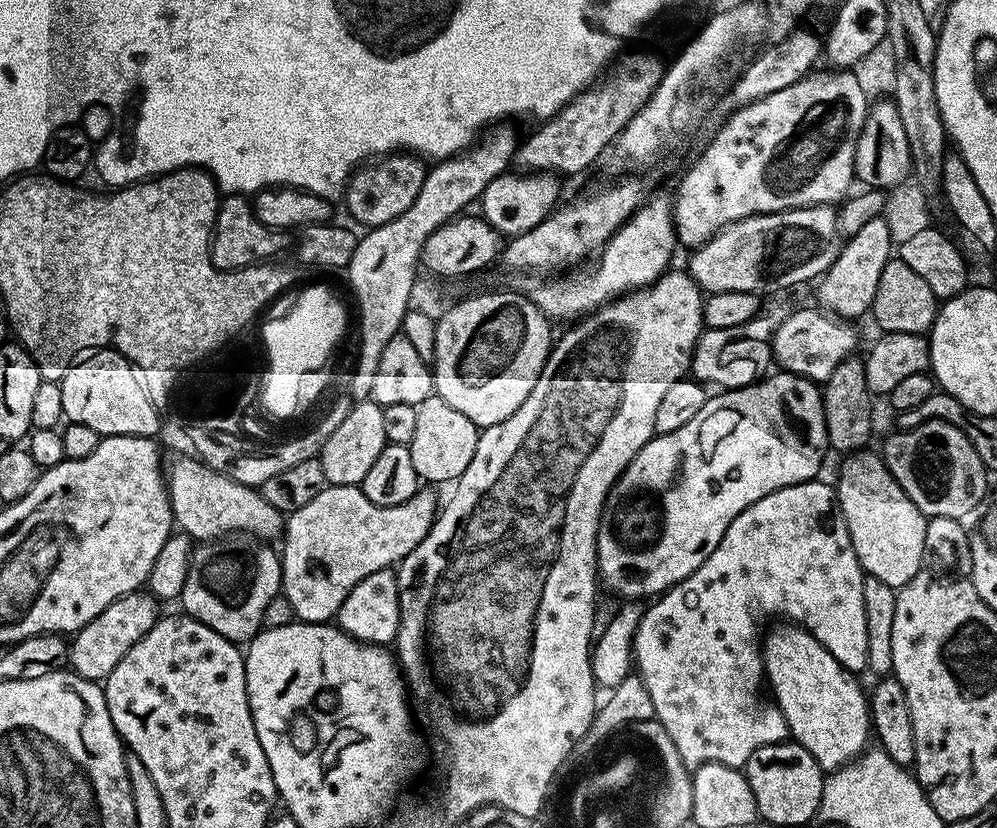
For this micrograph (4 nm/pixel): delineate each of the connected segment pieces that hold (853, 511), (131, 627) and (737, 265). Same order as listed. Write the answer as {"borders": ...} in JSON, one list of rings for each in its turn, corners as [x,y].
{"borders":[[[[861,450],[847,453],[841,460],[844,461],[840,464],[840,477],[834,480],[834,487],[840,513],[850,530],[854,554],[858,554],[860,567],[867,575],[898,590],[922,571],[929,517],[898,486],[884,464],[883,455]]],[[[137,590],[110,602],[98,618],[86,622],[79,632],[71,637],[68,649],[68,658],[71,671],[76,672],[82,678],[103,682],[108,679],[108,675],[126,658],[126,650],[134,646],[155,626],[156,621],[162,615],[161,605],[155,596],[147,590]]],[[[815,204],[809,208],[788,208],[784,212],[747,216],[728,224],[695,249],[686,271],[692,281],[708,294],[741,292],[764,298],[767,292],[792,288],[807,280],[815,281],[828,271],[842,247],[836,213],[835,207]]]]}

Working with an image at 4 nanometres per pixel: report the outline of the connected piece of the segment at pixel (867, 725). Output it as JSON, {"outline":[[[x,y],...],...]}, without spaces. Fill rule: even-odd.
{"outline":[[[784,622],[781,628],[765,635],[762,640],[762,669],[766,684],[772,687],[772,696],[776,699],[779,715],[783,723],[792,731],[791,739],[800,744],[825,770],[841,768],[843,764],[851,764],[861,752],[869,747],[872,730],[872,713],[868,711],[869,693],[859,684],[857,673],[843,668],[810,633],[792,622]]]}

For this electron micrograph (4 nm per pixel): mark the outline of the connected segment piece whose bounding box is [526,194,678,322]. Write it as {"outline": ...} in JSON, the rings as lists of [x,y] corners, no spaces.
{"outline":[[[649,195],[648,201],[600,249],[600,261],[593,268],[576,272],[573,276],[560,276],[557,280],[536,278],[526,289],[528,299],[553,321],[576,322],[603,304],[612,303],[617,296],[651,286],[659,276],[669,271],[671,264],[668,263],[678,249],[676,223],[672,220],[673,203],[671,195]]]}

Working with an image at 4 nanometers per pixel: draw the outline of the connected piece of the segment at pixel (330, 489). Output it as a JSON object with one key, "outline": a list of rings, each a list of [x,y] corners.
{"outline":[[[329,484],[322,494],[306,502],[302,510],[291,513],[282,529],[284,552],[282,548],[279,553],[280,582],[282,595],[290,602],[293,617],[306,624],[329,623],[342,602],[346,602],[346,594],[350,594],[350,590],[358,586],[362,578],[374,574],[374,570],[392,568],[405,560],[410,550],[414,550],[414,546],[426,538],[437,515],[438,503],[432,492],[418,490],[398,506],[378,506],[366,498],[363,487]]]}

